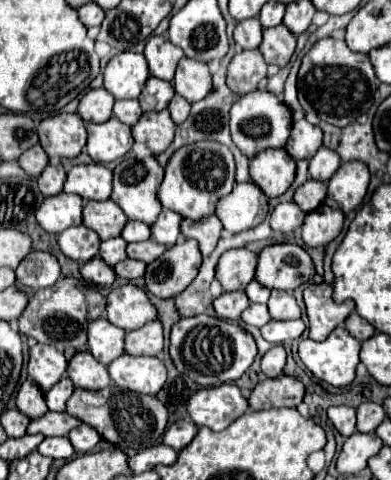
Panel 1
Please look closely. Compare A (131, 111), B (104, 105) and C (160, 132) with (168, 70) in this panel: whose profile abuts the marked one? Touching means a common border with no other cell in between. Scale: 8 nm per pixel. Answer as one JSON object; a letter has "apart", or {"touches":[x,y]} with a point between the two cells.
{"A":"apart","B":"apart","C":"apart"}

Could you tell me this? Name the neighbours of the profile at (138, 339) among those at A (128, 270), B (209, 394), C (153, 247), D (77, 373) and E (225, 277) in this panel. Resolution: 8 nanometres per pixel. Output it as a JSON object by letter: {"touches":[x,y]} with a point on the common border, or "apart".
{"A":"apart","B":"apart","C":"apart","D":"apart","E":"apart"}

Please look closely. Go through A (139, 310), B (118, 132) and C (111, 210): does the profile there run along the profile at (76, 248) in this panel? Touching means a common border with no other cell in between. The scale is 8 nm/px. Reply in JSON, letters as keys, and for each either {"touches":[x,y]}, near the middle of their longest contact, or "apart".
{"A":"apart","B":"apart","C":{"touches":[92,229]}}

